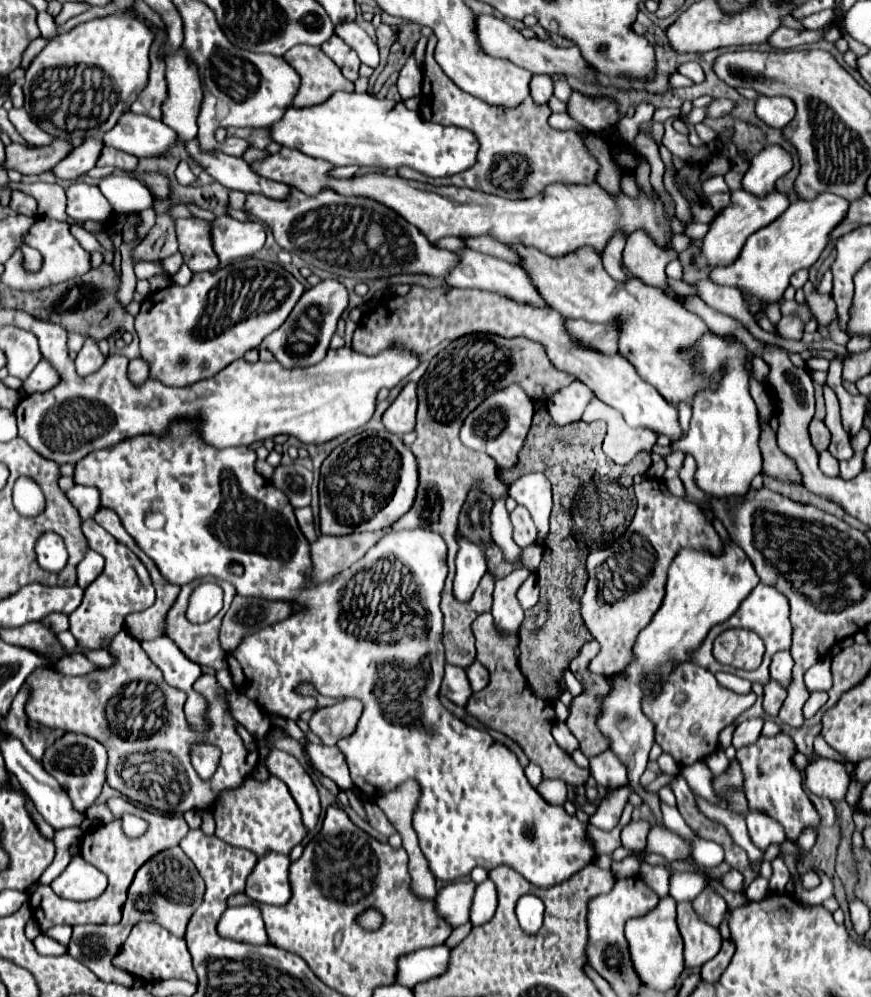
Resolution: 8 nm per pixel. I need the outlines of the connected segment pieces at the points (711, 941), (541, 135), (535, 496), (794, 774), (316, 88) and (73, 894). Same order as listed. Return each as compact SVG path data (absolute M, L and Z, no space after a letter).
M693 902L677 904L677 926L685 942L685 966L699 968L721 950L719 928L707 924L693 908Z
M435 36L429 38L425 48L425 70L423 70L423 88L419 114L423 120L463 126L479 138L479 156L477 164L471 170L459 174L463 186L481 190L487 194L497 194L511 200L531 198L539 194L545 186L553 182L563 184L589 184L595 178L599 164L585 150L581 138L575 132L553 130L547 124L551 116L549 106L537 106L527 98L517 108L499 108L485 104L479 98L463 92L435 62Z
M545 474L521 476L511 484L509 496L529 510L533 522L537 524L537 544L543 546L543 540L549 534L551 516L551 484Z
M779 732L773 738L761 736L755 744L737 750L737 760L745 776L745 794L749 800L749 810L761 810L779 820L785 828L787 840L797 840L797 836L805 826L819 824L819 814L815 812L811 800L803 790L801 772L793 762L795 754L797 754L795 742L783 732Z
M297 44L297 48L291 48L285 54L285 60L301 74L301 88L293 100L293 106L297 108L323 104L337 90L355 90L353 82L343 76L339 66L321 48Z
M75 856L69 866L51 882L51 890L57 896L69 900L89 900L97 898L107 886L107 876L99 872L93 864Z

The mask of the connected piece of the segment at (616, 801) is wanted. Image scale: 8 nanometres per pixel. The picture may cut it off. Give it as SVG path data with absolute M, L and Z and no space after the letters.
M629 786L617 788L617 790L609 790L607 796L603 796L603 800L597 806L597 812L589 818L589 822L601 830L611 830L617 826L621 812L625 808L625 804L629 802Z

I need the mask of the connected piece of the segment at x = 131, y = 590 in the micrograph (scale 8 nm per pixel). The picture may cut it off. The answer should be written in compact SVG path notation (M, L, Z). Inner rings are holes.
M95 520L83 522L83 534L89 542L89 548L99 552L105 558L103 572L85 588L83 602L69 616L69 630L77 640L73 652L84 653L85 649L101 649L107 646L109 638L125 628L125 616L131 612L147 610L155 602L155 588L151 584L147 568L141 560L119 540L115 540L105 528L101 528Z

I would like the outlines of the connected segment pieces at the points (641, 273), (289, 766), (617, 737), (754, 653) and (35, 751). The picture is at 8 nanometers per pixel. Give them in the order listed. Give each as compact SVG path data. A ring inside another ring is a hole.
M633 232L623 250L623 264L633 276L649 286L661 288L669 298L675 298L675 292L667 290L665 282L665 266L671 260L677 260L677 252L665 252L665 248L657 248L657 244L653 244L645 232Z
M271 750L267 758L261 760L261 764L265 764L269 768L269 774L277 776L279 780L283 780L287 784L287 788L291 790L291 796L295 798L301 816L303 816L303 824L307 830L313 830L317 820L319 820L319 796L317 796L317 788L311 780L311 776L307 774L307 770L297 762L295 756L281 752L281 750Z
M727 544L721 556L701 550L679 550L669 568L665 600L649 626L639 632L633 644L633 660L623 672L609 678L609 694L601 698L597 728L609 740L609 750L613 750L625 764L631 788L643 798L645 804L649 804L655 824L659 826L663 826L659 795L646 792L639 784L639 778L647 768L649 750L655 744L653 720L649 720L641 708L645 696L643 682L647 676L655 676L657 680L651 682L651 696L657 696L669 672L681 662L691 662L691 654L701 646L701 640L705 640L709 628L729 620L729 616L733 616L733 612L741 606L741 600L745 600L757 584L757 572L737 544Z
M743 628L723 632L713 644L713 656L721 664L743 670L756 670L763 659L765 645L755 632Z
M25 684L25 688L21 688L21 692L15 696L13 704L11 704L11 710L7 714L7 720L3 722L5 730L9 734L13 734L15 738L19 738L25 746L25 750L37 760L41 762L41 756L45 754L45 748L53 746L55 740L63 738L65 736L65 730L57 730L57 728L47 728L47 726L41 726L37 722L33 722L27 712L25 712L25 706L27 706L27 700L31 696L31 686Z

